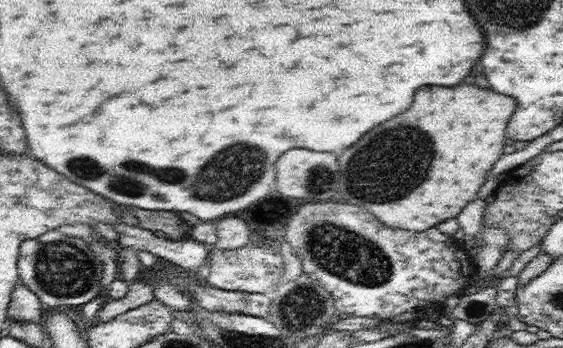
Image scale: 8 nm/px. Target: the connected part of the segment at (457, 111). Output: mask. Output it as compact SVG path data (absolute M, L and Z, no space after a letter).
M460 84L454 88L454 92L452 88L442 86L422 86L420 90L416 90L410 110L372 128L368 134L364 134L360 142L350 146L340 156L340 192L344 194L339 197L340 200L344 198L346 203L369 210L378 221L393 229L420 232L436 227L449 218L455 221L464 206L476 198L480 186L486 182L488 170L492 170L494 162L502 156L506 126L514 110L514 98L508 98L506 94L496 94L486 88L478 88L474 84Z

